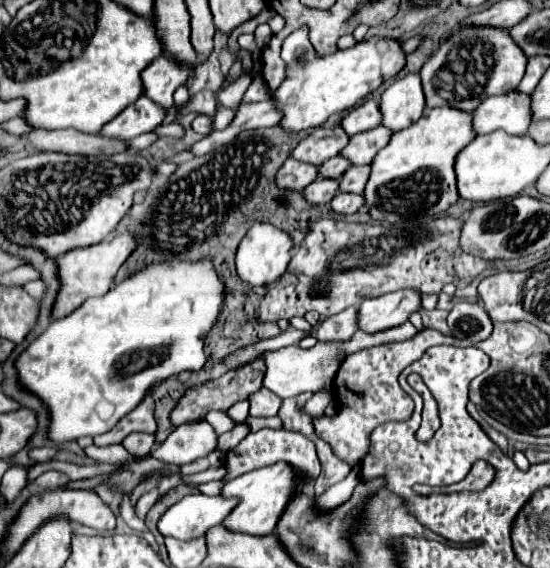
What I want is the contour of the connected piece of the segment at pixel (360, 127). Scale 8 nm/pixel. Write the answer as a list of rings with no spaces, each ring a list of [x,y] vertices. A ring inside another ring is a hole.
[[[367,99],[347,113],[347,117],[341,121],[341,127],[347,131],[347,135],[357,135],[381,125],[381,119],[383,117],[379,115],[379,103],[375,99]]]

